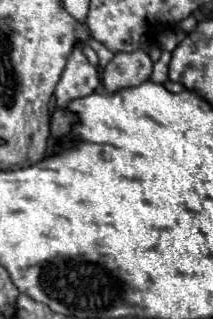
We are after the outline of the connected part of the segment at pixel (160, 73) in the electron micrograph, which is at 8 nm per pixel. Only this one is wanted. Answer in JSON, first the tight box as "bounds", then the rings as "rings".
{"bounds":[151,52,171,84],"rings":[[[163,52],[161,58],[159,58],[159,62],[155,62],[153,74],[151,74],[151,82],[163,84],[167,80],[167,64],[169,64],[169,58],[171,58],[171,54],[169,52]]]}

